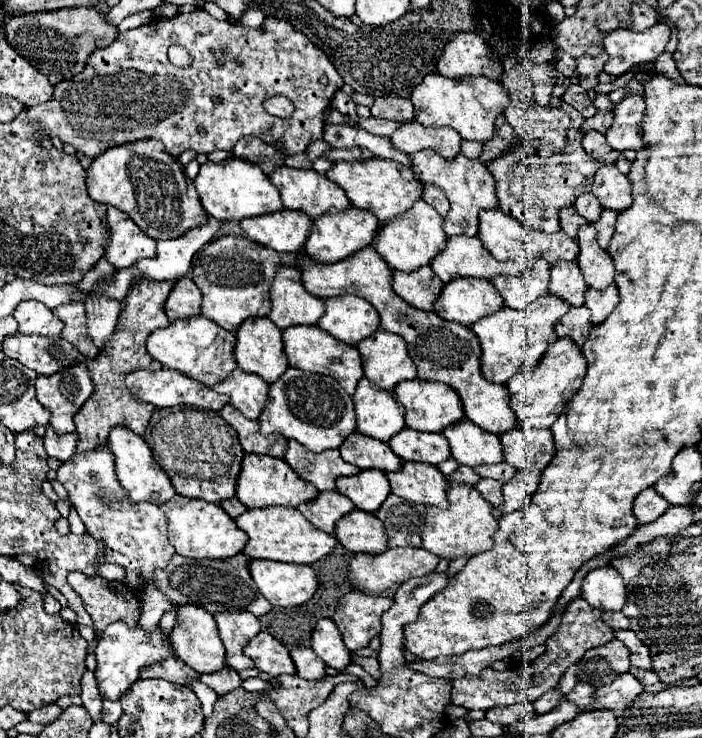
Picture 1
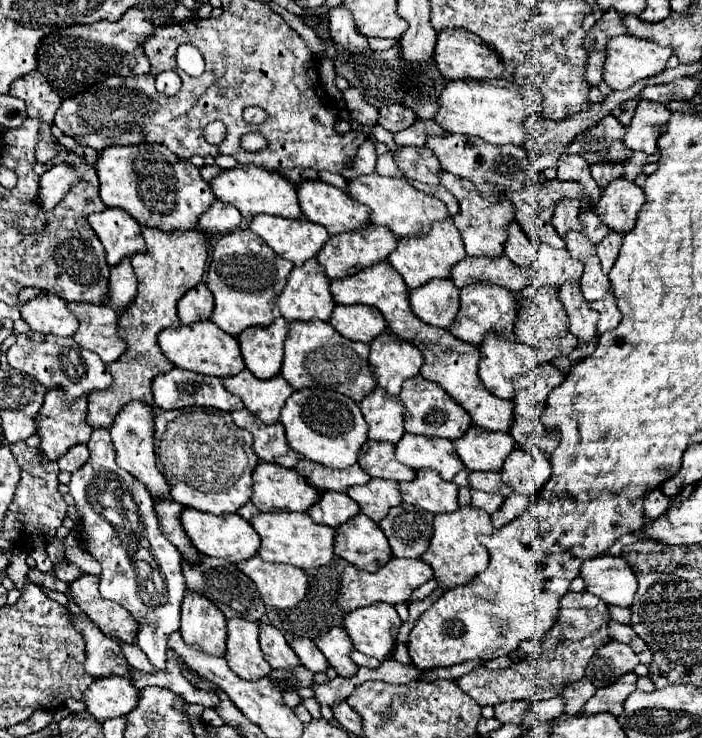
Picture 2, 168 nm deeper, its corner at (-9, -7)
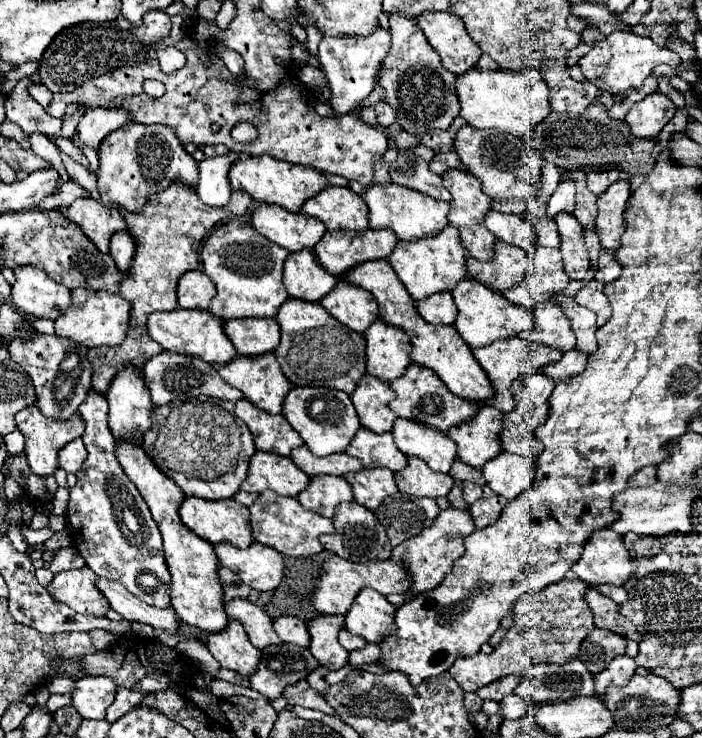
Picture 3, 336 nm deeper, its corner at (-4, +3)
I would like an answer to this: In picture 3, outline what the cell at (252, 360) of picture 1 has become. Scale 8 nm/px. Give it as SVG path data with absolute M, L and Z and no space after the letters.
M274 318L228 320L224 330L240 356L270 354L280 344L280 326Z

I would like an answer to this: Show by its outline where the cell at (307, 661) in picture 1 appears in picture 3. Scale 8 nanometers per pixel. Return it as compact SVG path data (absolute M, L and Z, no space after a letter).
M280 616L280 618L274 620L274 630L278 632L278 636L284 642L296 644L300 648L308 648L310 646L310 634L306 630L306 624L300 618Z

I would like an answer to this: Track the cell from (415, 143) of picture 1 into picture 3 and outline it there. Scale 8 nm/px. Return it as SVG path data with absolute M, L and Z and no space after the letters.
M464 126L458 130L454 140L454 150L466 172L476 176L482 184L482 190L492 200L510 200L510 198L530 198L532 196L532 180L540 176L542 160L536 150L532 150L526 140L516 138L498 130L478 130L472 126Z

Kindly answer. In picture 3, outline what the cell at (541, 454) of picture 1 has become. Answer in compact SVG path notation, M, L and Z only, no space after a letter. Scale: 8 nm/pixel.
M502 452L492 462L486 462L482 468L488 486L496 494L502 494L508 500L516 498L520 492L528 488L528 484L534 478L534 472L536 472L536 462L508 452Z

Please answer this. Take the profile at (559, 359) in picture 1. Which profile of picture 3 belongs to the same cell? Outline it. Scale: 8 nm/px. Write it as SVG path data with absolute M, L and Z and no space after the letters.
M536 372L536 374L530 374L530 376L524 376L522 378L522 388L520 392L516 394L516 406L512 412L506 414L506 422L508 422L508 428L504 430L504 438L502 438L502 448L512 452L512 454L520 454L520 456L526 456L530 460L536 460L540 456L540 442L538 438L534 436L534 430L546 420L548 416L548 396L552 394L554 390L554 380L542 372Z

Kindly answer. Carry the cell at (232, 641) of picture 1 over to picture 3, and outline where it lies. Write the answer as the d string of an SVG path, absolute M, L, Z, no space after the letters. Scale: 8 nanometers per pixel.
M232 620L222 632L210 634L206 638L206 646L222 668L234 670L242 676L252 674L260 660L260 650L248 642L244 626L240 626L236 620Z

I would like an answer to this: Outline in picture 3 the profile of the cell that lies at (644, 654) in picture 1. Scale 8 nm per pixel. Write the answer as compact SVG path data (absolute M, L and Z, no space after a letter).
M588 588L588 594L584 598L586 598L586 602L594 614L596 628L604 628L604 630L622 634L626 640L642 642L642 636L636 632L634 624L620 614L620 606L616 602L602 596L596 588Z

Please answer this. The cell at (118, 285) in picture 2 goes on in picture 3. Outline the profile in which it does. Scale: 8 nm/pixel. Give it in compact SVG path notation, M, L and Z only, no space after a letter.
M128 230L116 232L110 240L110 256L114 258L120 272L128 270L128 266L132 262L132 254L134 254L134 242L132 242Z

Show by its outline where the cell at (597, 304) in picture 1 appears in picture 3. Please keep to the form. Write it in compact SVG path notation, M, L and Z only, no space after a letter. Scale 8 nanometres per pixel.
M590 280L586 282L586 286L576 294L576 302L590 308L596 318L598 318L598 326L602 326L608 318L610 318L610 302L604 294L604 284L598 280Z

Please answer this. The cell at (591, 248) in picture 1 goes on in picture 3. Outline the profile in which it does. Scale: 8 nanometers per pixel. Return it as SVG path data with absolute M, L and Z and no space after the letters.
M556 214L554 220L562 240L560 252L564 256L564 270L572 280L584 280L590 272L590 260L584 246L582 224L572 214Z

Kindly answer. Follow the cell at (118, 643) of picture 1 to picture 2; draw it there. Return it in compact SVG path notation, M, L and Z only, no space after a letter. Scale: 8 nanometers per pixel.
M105 676L93 682L93 686L85 692L83 702L87 706L87 712L95 720L103 722L129 714L139 702L139 690L127 676Z

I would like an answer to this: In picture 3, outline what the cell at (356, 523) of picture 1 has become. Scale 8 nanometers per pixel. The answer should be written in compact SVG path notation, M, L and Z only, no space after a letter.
M344 502L338 506L336 518L334 518L334 528L336 528L336 532L330 536L326 536L326 534L320 536L320 542L326 550L338 554L340 558L346 558L352 562L370 562L370 560L388 560L392 554L392 546L388 542L386 530L378 522L374 512L360 506L358 502Z

